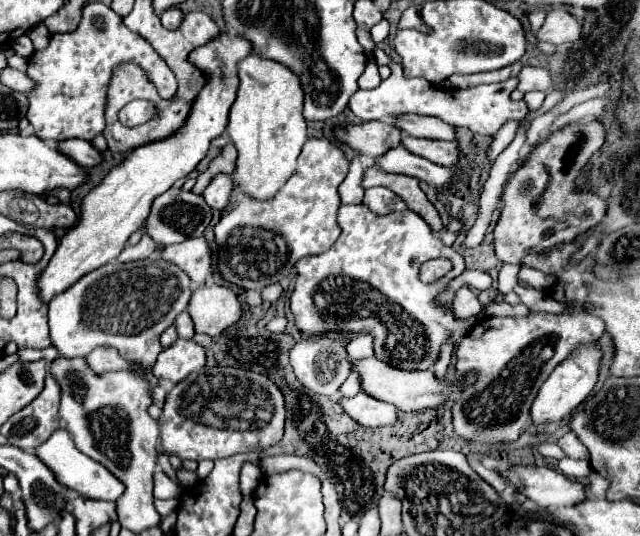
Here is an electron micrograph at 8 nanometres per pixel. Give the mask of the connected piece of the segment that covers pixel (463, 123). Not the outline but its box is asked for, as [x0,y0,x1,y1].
[349,65,529,135]

